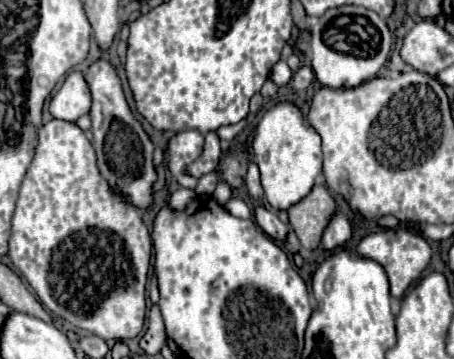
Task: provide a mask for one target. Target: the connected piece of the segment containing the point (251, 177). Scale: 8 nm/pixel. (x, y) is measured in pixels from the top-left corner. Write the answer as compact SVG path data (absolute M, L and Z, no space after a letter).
M254 163L248 165L248 175L246 175L246 187L248 187L248 193L254 201L262 201L264 197L264 191L262 191L262 185L260 185L260 173L258 173L258 167Z

